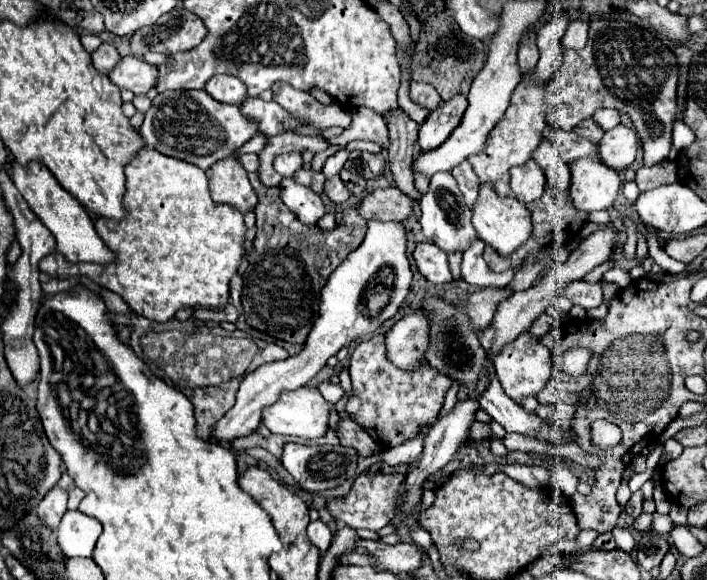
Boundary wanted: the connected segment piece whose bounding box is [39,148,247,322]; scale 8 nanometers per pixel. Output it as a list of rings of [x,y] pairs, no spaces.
[[[141,148],[139,154],[137,154],[137,158],[135,158],[135,160],[131,158],[131,162],[127,162],[127,166],[125,166],[125,176],[127,176],[127,182],[125,182],[127,192],[125,192],[125,202],[123,202],[123,204],[125,204],[125,210],[129,210],[129,212],[127,212],[129,216],[127,216],[125,220],[121,220],[121,222],[107,220],[107,218],[95,218],[95,230],[97,230],[97,234],[101,236],[101,240],[105,242],[105,246],[113,250],[113,254],[115,254],[117,258],[115,258],[111,264],[103,264],[103,266],[97,266],[97,264],[69,264],[69,262],[63,258],[63,254],[55,252],[55,254],[53,254],[53,260],[51,260],[51,256],[45,256],[45,258],[39,262],[39,270],[41,270],[41,272],[47,272],[47,274],[53,276],[53,278],[87,276],[87,278],[93,280],[95,284],[99,284],[99,286],[103,286],[103,288],[107,288],[107,290],[119,294],[119,296],[129,304],[129,308],[131,308],[137,316],[145,316],[145,318],[149,318],[149,320],[153,320],[153,322],[167,322],[167,320],[171,320],[179,308],[213,308],[213,310],[223,310],[223,306],[227,304],[227,298],[229,298],[229,280],[231,280],[231,276],[237,272],[237,266],[241,264],[241,258],[243,258],[243,254],[245,254],[243,240],[245,240],[247,228],[245,228],[245,222],[243,222],[243,214],[239,214],[239,210],[231,208],[231,206],[227,206],[227,204],[215,204],[215,202],[211,200],[209,188],[207,188],[207,184],[209,184],[209,182],[207,182],[207,174],[205,174],[203,170],[199,170],[197,166],[191,166],[191,164],[187,164],[187,162],[179,162],[179,160],[175,160],[175,158],[167,158],[165,154],[159,154],[157,150],[151,150],[151,148],[149,148],[149,150],[147,150],[147,148]]]

